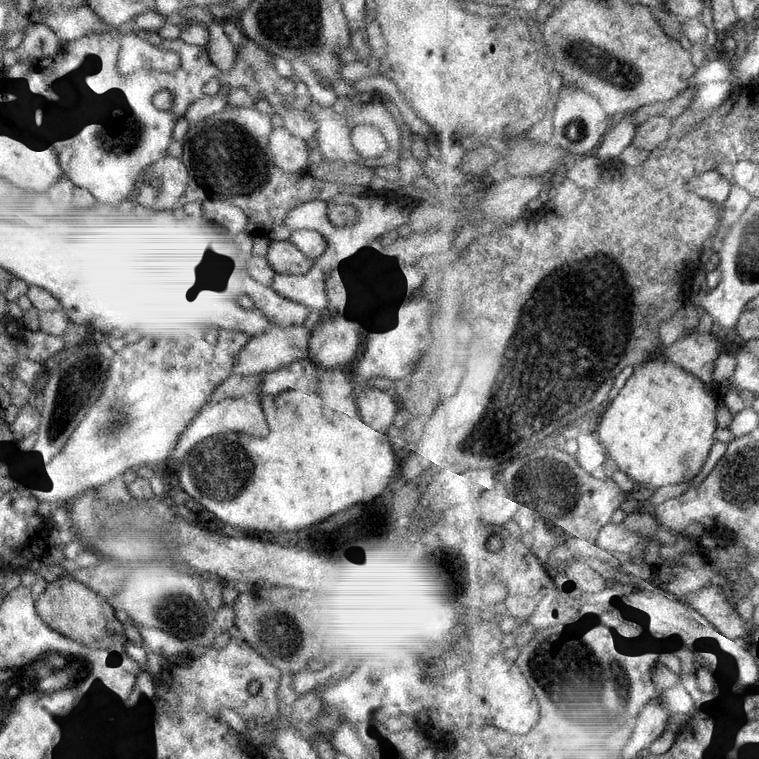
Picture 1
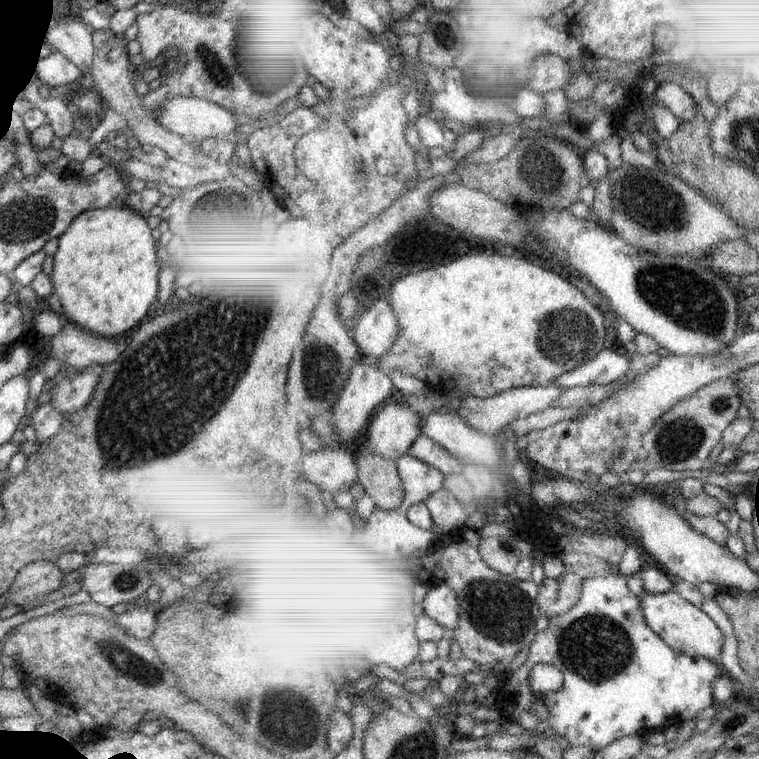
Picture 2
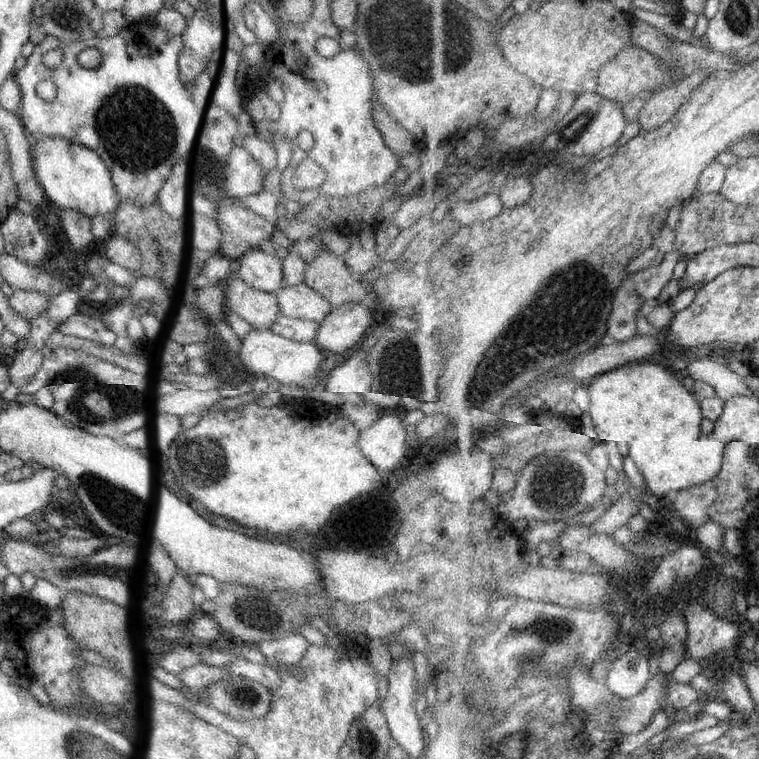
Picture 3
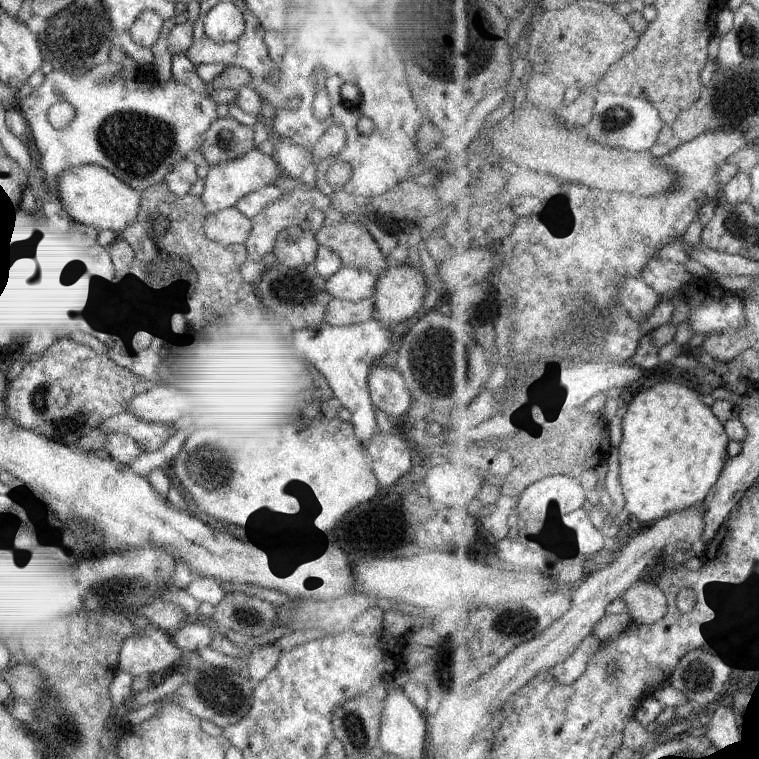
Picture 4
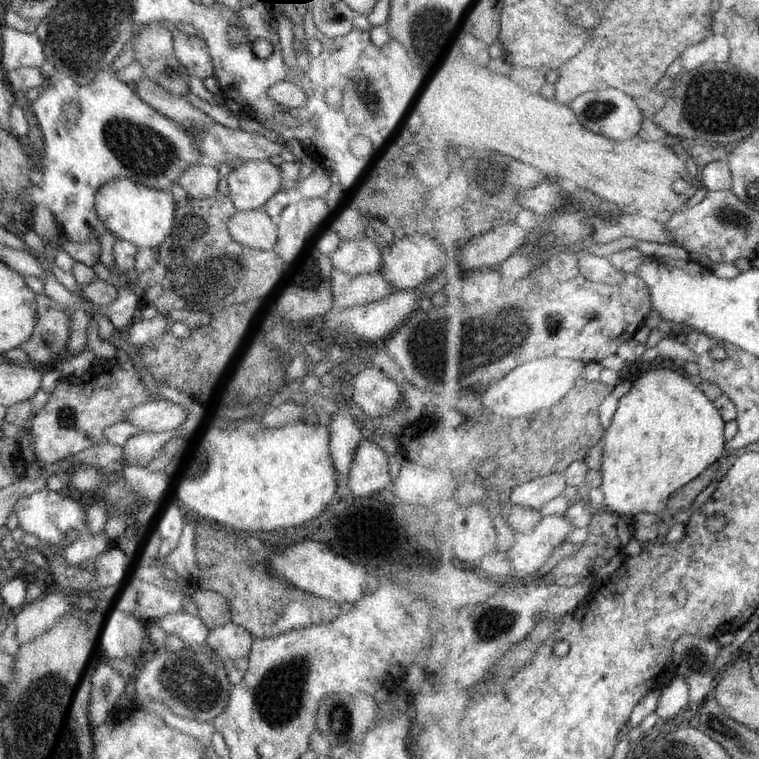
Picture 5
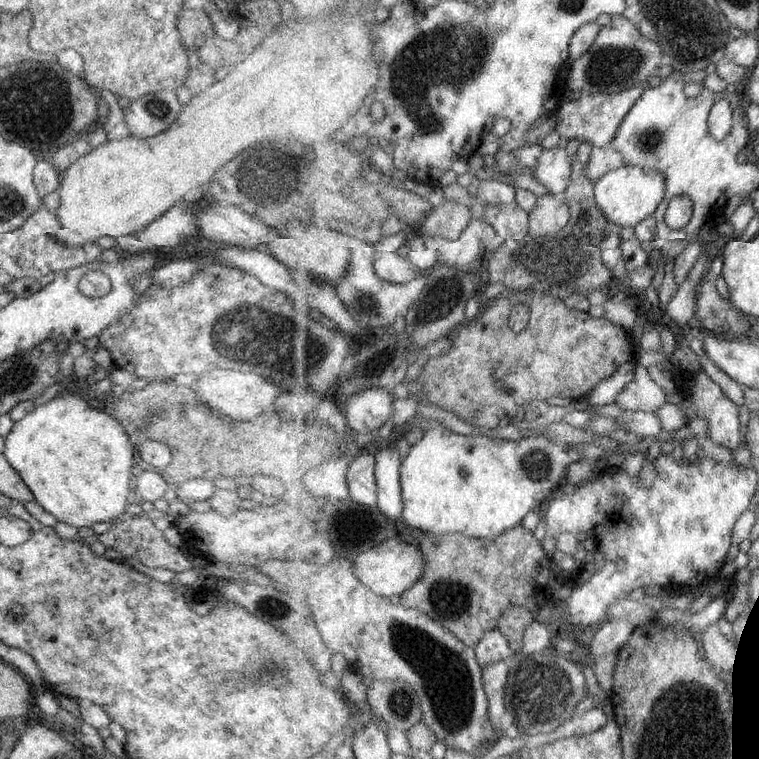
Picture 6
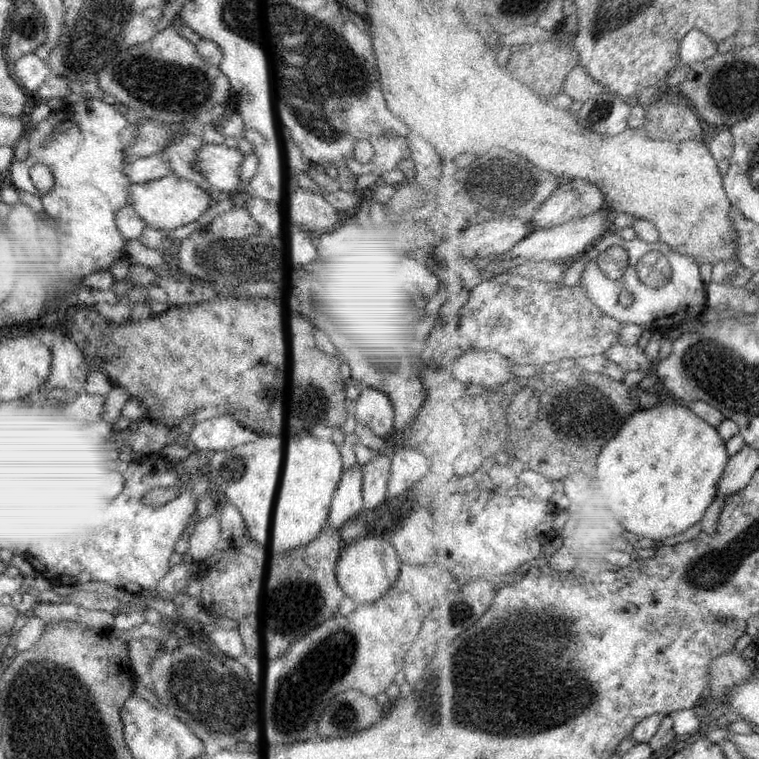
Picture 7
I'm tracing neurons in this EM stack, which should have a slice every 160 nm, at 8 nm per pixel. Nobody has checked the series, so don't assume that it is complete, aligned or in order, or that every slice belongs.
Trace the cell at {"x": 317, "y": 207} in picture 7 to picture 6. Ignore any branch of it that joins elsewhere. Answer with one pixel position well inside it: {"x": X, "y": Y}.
{"x": 449, "y": 222}

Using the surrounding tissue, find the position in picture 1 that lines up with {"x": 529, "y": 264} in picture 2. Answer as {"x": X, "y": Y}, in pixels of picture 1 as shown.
{"x": 272, "y": 534}

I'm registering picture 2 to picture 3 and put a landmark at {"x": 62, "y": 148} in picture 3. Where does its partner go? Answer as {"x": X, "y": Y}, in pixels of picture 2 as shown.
{"x": 669, "y": 633}

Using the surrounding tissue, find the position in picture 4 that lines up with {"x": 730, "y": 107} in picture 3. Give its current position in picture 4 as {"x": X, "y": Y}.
{"x": 752, "y": 122}

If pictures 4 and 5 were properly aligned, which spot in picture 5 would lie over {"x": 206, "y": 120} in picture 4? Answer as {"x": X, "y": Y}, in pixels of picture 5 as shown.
{"x": 224, "y": 128}

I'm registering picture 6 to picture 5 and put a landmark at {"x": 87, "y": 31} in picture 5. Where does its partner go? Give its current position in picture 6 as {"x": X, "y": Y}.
{"x": 685, "y": 25}

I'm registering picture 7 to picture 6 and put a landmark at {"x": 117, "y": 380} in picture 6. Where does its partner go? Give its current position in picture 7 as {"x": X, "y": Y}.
{"x": 622, "y": 374}

